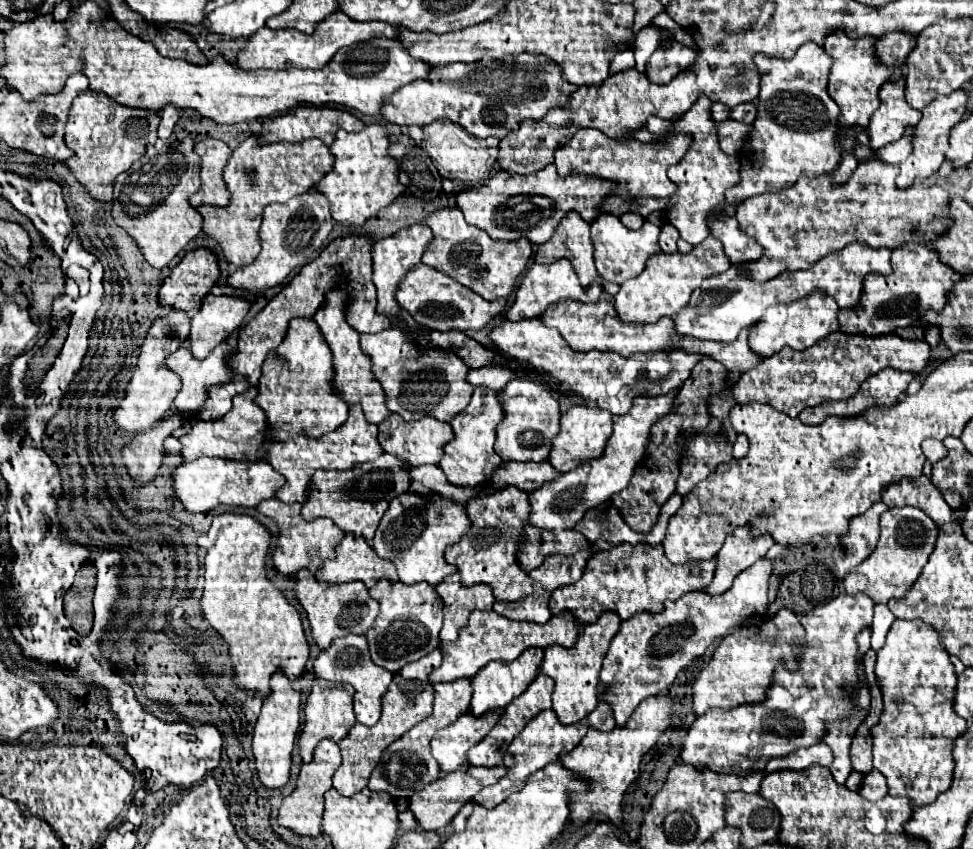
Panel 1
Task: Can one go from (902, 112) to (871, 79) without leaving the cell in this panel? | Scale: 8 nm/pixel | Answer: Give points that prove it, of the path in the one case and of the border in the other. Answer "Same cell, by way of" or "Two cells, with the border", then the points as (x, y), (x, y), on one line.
Two cells, with the border (866, 127), (869, 125), (869, 122), (871, 121), (871, 116), (879, 109), (879, 90), (882, 88), (882, 85), (885, 82), (891, 80)

